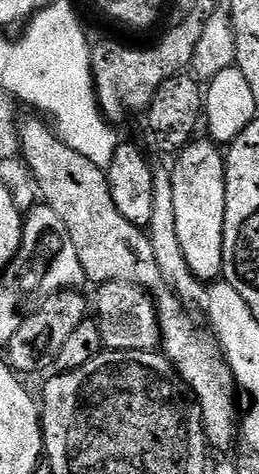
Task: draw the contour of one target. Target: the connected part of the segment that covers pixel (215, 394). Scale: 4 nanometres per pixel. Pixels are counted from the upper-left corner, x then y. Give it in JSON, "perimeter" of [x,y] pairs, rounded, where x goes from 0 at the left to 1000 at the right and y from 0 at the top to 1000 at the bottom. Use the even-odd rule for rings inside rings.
{"perimeter":[[[85,249],[66,281],[77,293],[77,333],[97,333],[100,348],[127,359],[127,378],[158,401],[166,428],[224,451],[236,477],[259,489],[259,506],[290,521],[336,589],[375,601],[490,593],[587,620],[606,641],[633,747],[776,857],[803,941],[892,941],[900,924],[911,918],[919,924],[923,918],[923,819],[915,802],[900,797],[900,781],[884,776],[849,724],[795,692],[792,700],[784,692],[761,690],[714,641],[645,603],[598,551],[571,494],[490,466],[459,441],[444,441],[409,363],[351,348],[320,323],[290,323],[278,306],[224,285],[216,274],[193,272],[193,266],[185,272],[151,251]]]}

